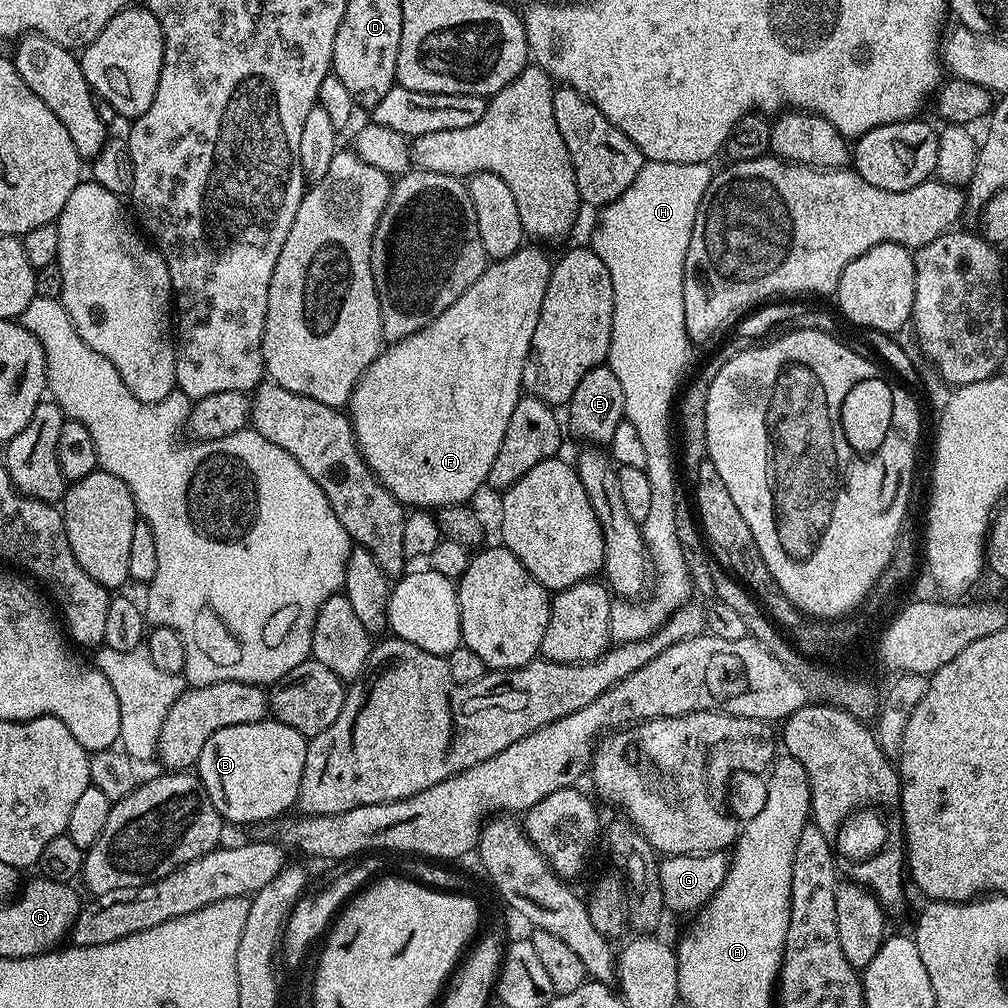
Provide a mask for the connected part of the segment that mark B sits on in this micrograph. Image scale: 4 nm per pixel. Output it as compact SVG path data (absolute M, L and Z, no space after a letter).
M271 718L242 726L226 726L218 730L218 734L210 734L206 746L202 746L198 775L210 802L214 802L227 823L228 820L232 824L260 824L263 820L272 822L283 817L287 813L284 811L299 801L307 749L308 740L302 733Z

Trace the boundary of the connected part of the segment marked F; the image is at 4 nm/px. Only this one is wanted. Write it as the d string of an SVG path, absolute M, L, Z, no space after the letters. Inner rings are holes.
M525 246L520 248L510 258L493 260L485 268L478 282L454 302L434 322L430 322L422 330L410 334L406 338L389 343L381 351L379 356L374 358L374 362L362 374L362 378L356 384L356 389L352 392L350 401L350 419L352 429L356 435L356 441L360 447L360 453L365 462L370 466L370 470L380 480L386 490L405 506L411 506L416 510L439 510L448 508L452 504L468 504L471 496L488 484L490 466L494 466L494 458L498 458L498 446L502 446L502 438L506 438L506 426L510 423L510 414L514 414L514 406L518 406L522 395L524 383L522 374L528 361L528 352L532 349L532 339L534 338L534 326L538 326L538 314L542 314L542 298L546 298L546 288L550 286L550 276L552 274L553 257L548 257L543 252L543 247Z

